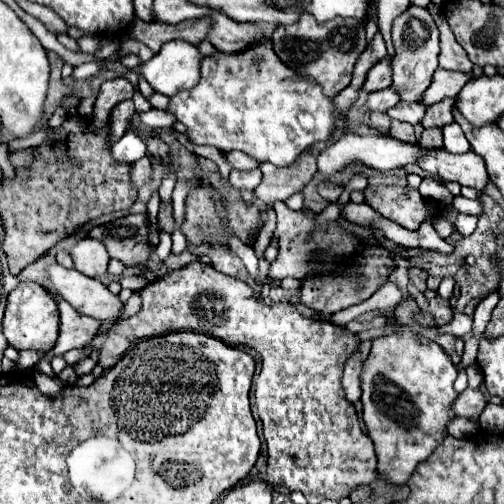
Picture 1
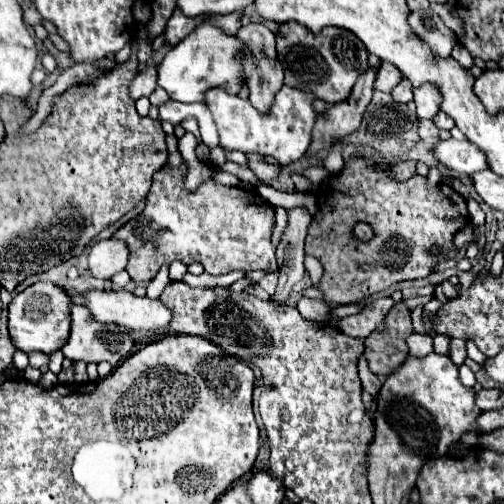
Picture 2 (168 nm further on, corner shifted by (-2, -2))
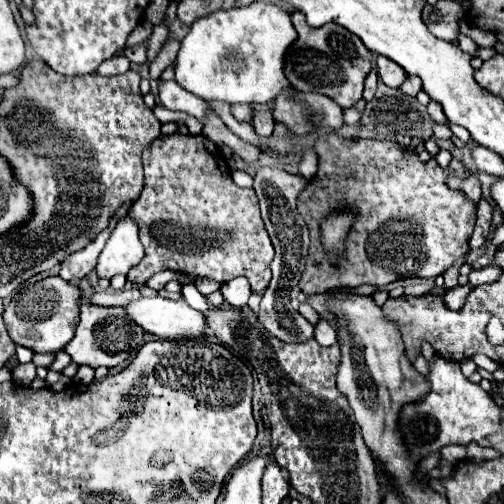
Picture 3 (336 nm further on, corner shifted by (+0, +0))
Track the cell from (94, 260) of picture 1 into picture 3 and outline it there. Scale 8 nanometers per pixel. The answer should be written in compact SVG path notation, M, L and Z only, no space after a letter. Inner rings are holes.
M130 216L120 220L120 224L114 228L108 244L104 246L96 274L98 278L112 278L118 274L126 274L130 268L134 268L144 258L144 246L138 238L138 224Z

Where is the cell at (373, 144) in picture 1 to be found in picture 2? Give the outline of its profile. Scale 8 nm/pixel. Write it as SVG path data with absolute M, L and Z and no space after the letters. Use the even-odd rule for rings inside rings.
M440 140L438 144L434 144L432 154L436 158L438 164L442 164L444 168L448 168L450 172L458 172L458 174L472 174L474 170L484 170L486 166L486 156L482 154L482 150L478 150L472 142L468 140Z

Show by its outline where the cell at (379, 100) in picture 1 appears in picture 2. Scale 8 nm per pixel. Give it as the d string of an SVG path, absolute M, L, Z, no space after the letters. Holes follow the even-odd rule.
M402 80L402 82L392 90L392 98L394 98L394 102L400 102L400 104L412 102L412 84L410 84L408 80Z

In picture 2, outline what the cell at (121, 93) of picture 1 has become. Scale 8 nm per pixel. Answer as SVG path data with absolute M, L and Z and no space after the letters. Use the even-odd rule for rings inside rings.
M154 62L146 64L146 68L142 72L138 72L138 76L130 82L130 96L134 100L138 100L140 96L150 96L156 88L154 82Z

